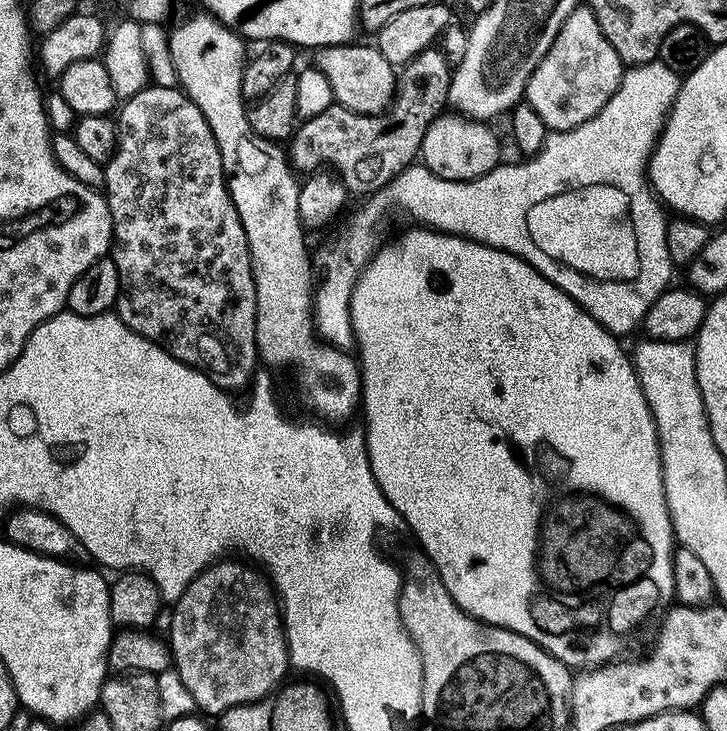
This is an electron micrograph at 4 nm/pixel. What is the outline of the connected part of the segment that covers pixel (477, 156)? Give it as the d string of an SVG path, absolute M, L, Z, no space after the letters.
M446 112L437 116L435 120L432 120L423 136L419 155L421 163L436 177L445 178L446 181L470 181L485 176L490 170L499 167L500 164L499 135L494 134L489 128L491 127L483 121L470 120L459 114Z

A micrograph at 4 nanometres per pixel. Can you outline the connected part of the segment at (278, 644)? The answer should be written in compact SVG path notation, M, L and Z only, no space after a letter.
M236 558L217 560L188 583L171 608L172 625L168 628L167 636L171 663L182 678L186 690L190 690L190 698L194 698L201 713L219 714L234 706L253 704L273 691L285 679L283 676L290 672L288 643L284 637L279 603L269 581L251 563Z

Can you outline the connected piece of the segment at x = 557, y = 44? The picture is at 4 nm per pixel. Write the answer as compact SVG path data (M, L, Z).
M581 6L568 15L558 38L554 38L550 50L546 50L542 62L538 62L538 66L530 74L526 102L534 106L534 110L538 110L542 122L549 130L565 132L574 126L582 126L582 122L594 118L594 114L598 114L598 110L606 106L614 90L618 90L625 71L625 65L620 63L614 46L606 42L606 34L602 34L602 26L598 26L598 18L594 18L591 7Z

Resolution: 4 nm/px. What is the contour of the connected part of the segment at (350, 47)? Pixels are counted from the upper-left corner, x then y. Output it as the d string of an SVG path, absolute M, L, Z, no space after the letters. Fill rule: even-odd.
M331 44L315 49L314 66L326 74L330 90L334 90L334 101L346 110L355 112L383 112L396 94L397 69L386 58L382 58L380 49L368 44Z

